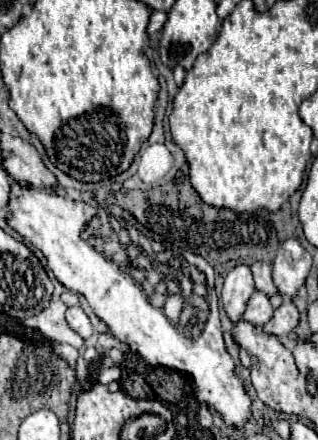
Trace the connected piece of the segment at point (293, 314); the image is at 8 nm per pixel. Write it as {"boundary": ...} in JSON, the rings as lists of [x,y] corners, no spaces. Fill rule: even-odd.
{"boundary":[[[285,301],[279,309],[275,309],[275,315],[263,325],[265,333],[285,337],[299,325],[299,309],[293,301]]]}

